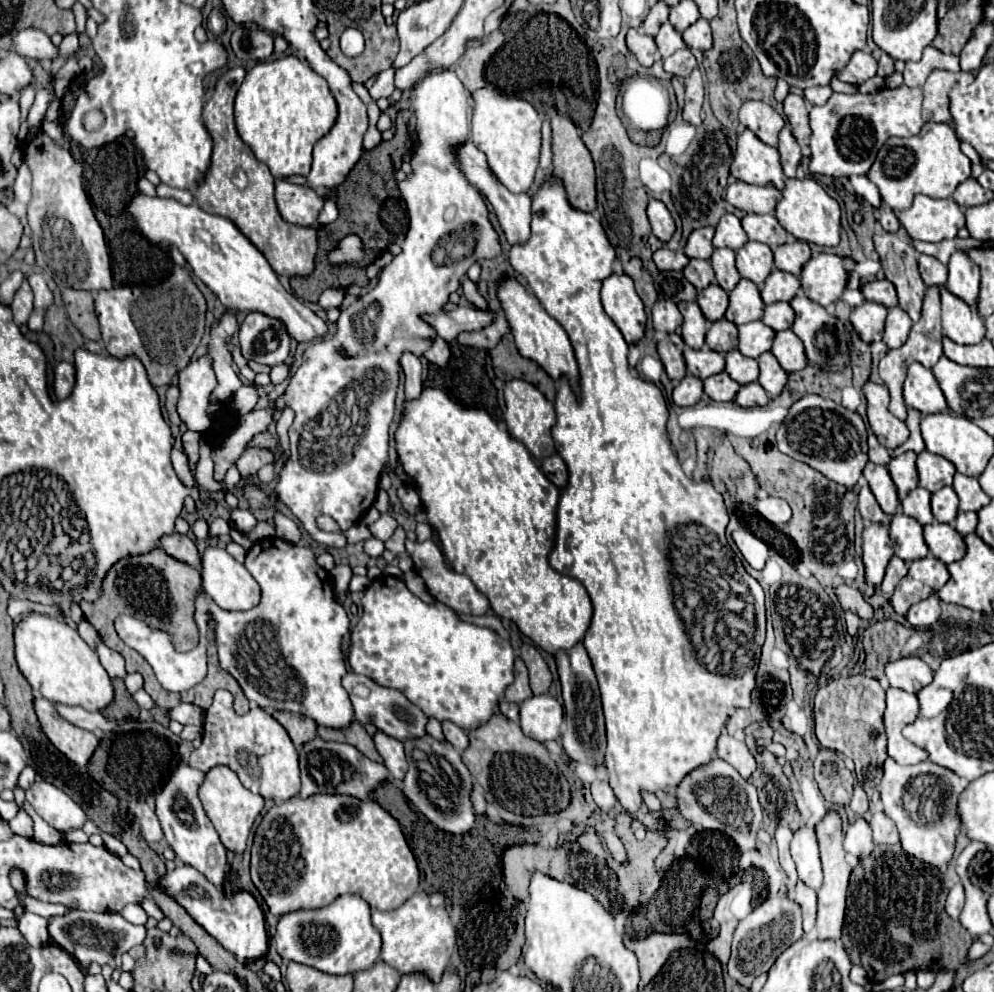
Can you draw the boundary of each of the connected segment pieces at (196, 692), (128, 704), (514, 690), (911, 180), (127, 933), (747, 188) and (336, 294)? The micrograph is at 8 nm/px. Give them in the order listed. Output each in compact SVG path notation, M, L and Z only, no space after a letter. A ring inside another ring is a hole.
M155 547L153 551L149 551L145 555L119 559L109 569L109 573L103 579L101 595L95 601L91 601L91 603L81 601L81 609L83 609L85 617L87 617L87 621L99 631L101 639L105 641L105 645L109 645L113 651L123 655L123 659L127 663L127 671L129 673L139 671L143 675L145 691L151 695L155 705L171 709L171 707L175 707L179 703L193 703L193 705L197 705L201 709L207 709L209 701L213 699L213 693L217 689L227 689L233 695L233 699L235 699L235 705L233 705L235 713L243 715L243 713L249 711L249 701L241 693L241 687L237 685L237 681L217 665L217 657L215 655L213 655L213 663L209 667L207 677L199 685L195 685L193 689L183 691L183 693L171 693L171 691L165 691L159 685L159 681L155 679L155 673L147 665L147 661L137 651L133 651L131 647L121 643L121 639L119 639L119 635L115 633L115 627L113 627L113 621L115 621L117 615L129 613L129 615L133 615L137 619L149 621L157 629L165 629L173 637L173 645L175 645L177 651L189 651L191 643L197 643L197 639L199 639L197 625L193 621L193 601L195 601L195 595L201 591L201 579L197 577L197 573L199 571L195 571L191 565L177 561L177 559L169 557L161 547Z
M113 679L113 689L115 689L115 697L113 701L101 711L105 717L139 717L139 705L133 701L133 697L129 695L123 679Z
M517 657L515 659L515 681L505 689L505 699L511 703L521 703L525 701L525 697L531 697L531 689L529 689L529 677L527 677L527 667L525 663Z
M925 123L921 133L909 139L891 137L877 153L867 177L879 187L881 199L893 211L909 209L917 193L945 199L959 183L971 177L971 161L963 155L955 131L947 123Z
M75 909L67 917L51 917L49 935L59 947L63 947L69 955L73 955L81 967L89 967L89 963L97 961L99 965L107 963L117 969L121 967L121 953L143 943L145 927L125 921L119 913L91 913ZM73 927L79 927L79 939L73 939L71 931Z
M735 181L727 187L727 201L745 213L775 213L775 205L781 199L777 187L751 185L745 181Z
M325 289L317 301L317 305L321 309L333 309L333 307L339 307L341 301L343 301L343 295L345 291L343 289Z

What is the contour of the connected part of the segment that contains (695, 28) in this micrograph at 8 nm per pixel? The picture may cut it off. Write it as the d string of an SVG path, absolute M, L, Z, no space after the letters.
M697 19L691 27L687 27L683 31L683 41L693 47L693 49L701 49L707 51L711 47L711 27L707 19Z

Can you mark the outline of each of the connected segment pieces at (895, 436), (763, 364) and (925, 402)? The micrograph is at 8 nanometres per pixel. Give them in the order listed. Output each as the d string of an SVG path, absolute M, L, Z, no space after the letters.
M867 381L863 385L863 393L867 397L867 417L871 431L879 439L883 447L889 451L903 445L909 437L909 429L903 421L899 421L893 413L889 413L889 391L885 385L877 385Z
M771 353L759 355L757 363L759 363L759 383L761 383L761 387L769 393L769 397L781 395L789 375L781 369L781 365L777 363L777 359Z
M921 363L909 365L903 397L905 397L905 403L909 409L911 407L919 409L923 415L941 413L947 409L947 401L945 401L945 395L941 391L937 379L933 377L931 369L923 367Z

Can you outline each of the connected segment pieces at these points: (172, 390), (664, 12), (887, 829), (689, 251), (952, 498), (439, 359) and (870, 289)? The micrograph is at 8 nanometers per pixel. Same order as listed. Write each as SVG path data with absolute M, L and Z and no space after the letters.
M171 385L171 387L167 389L167 395L165 395L165 409L167 409L169 421L171 421L173 425L181 425L181 423L183 423L183 421L179 419L179 415L177 415L177 399L179 399L179 387L177 387L177 385Z
M657 1L657 3L649 9L649 13L647 13L647 17L645 17L643 25L641 25L643 33L655 37L655 35L657 35L657 29L659 29L663 23L667 23L667 17L669 17L669 5L665 5L663 1Z
M883 811L873 813L869 825L873 829L873 841L875 843L879 843L879 845L897 845L899 843L897 825Z
M701 227L701 229L695 229L689 239L687 239L687 245L685 245L685 255L687 257L697 257L697 259L709 259L711 253L713 253L713 245L711 245L711 239L713 239L713 227Z
M953 487L939 489L931 495L931 511L939 523L951 525L957 517L957 505L959 501L957 501L957 493L953 491Z
M435 337L433 345L425 351L425 357L431 363L435 363L435 365L445 367L445 361L449 361L449 347L447 347L447 343L441 337Z
M887 279L865 283L861 287L861 293L865 295L867 301L879 303L883 307L895 307L897 305L897 291L893 289L893 283Z

